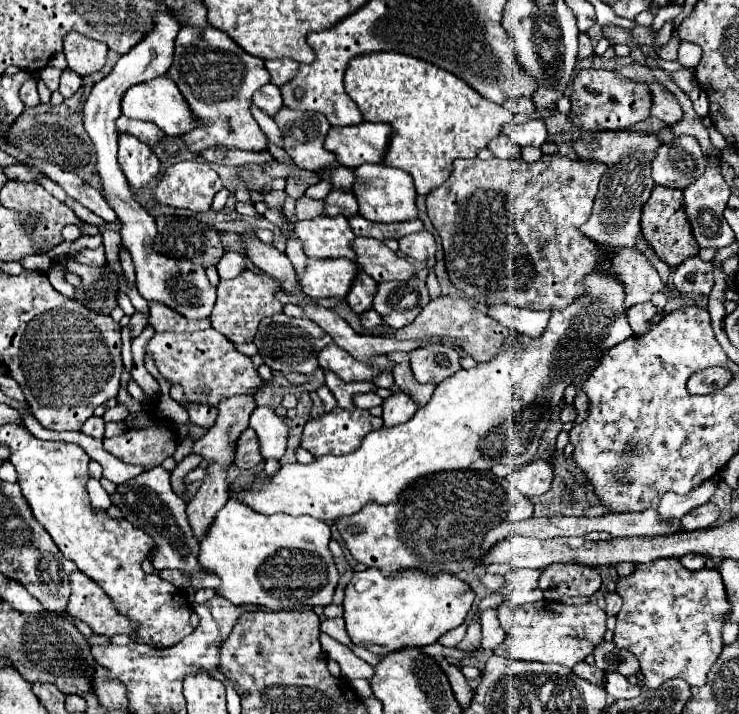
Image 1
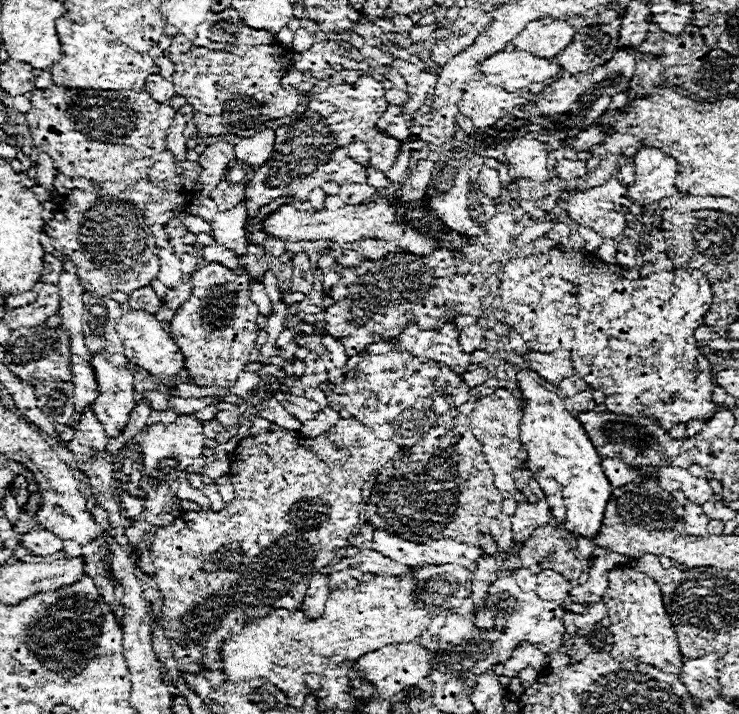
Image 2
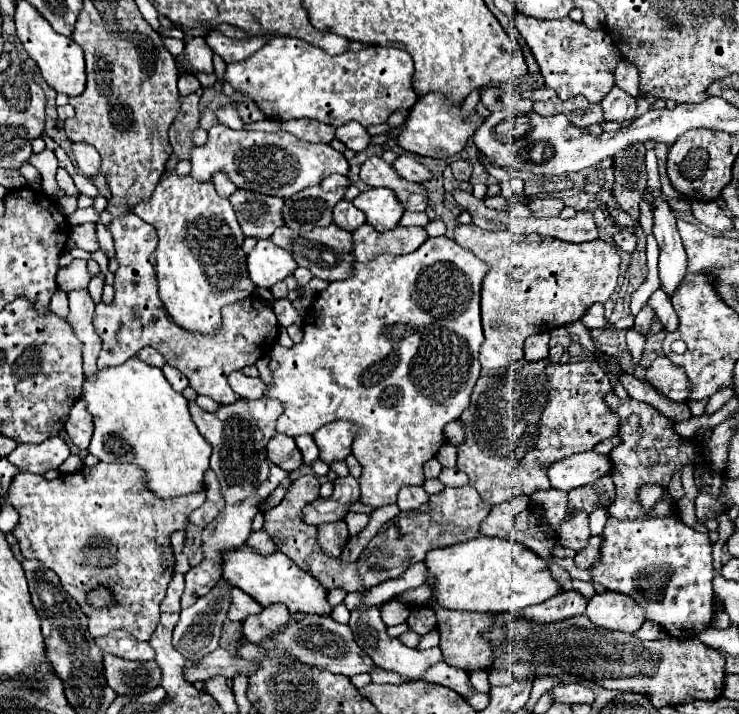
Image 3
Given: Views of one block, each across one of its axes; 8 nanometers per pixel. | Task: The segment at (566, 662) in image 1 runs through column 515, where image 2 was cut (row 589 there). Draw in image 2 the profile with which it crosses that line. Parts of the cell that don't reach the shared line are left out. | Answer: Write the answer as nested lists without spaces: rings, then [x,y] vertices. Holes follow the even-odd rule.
[[[626,564],[612,568],[602,602],[608,606],[610,630],[614,636],[614,648],[610,654],[616,660],[638,660],[672,676],[680,676],[684,656],[678,648],[674,624],[666,612],[658,584],[646,572],[638,572]]]

